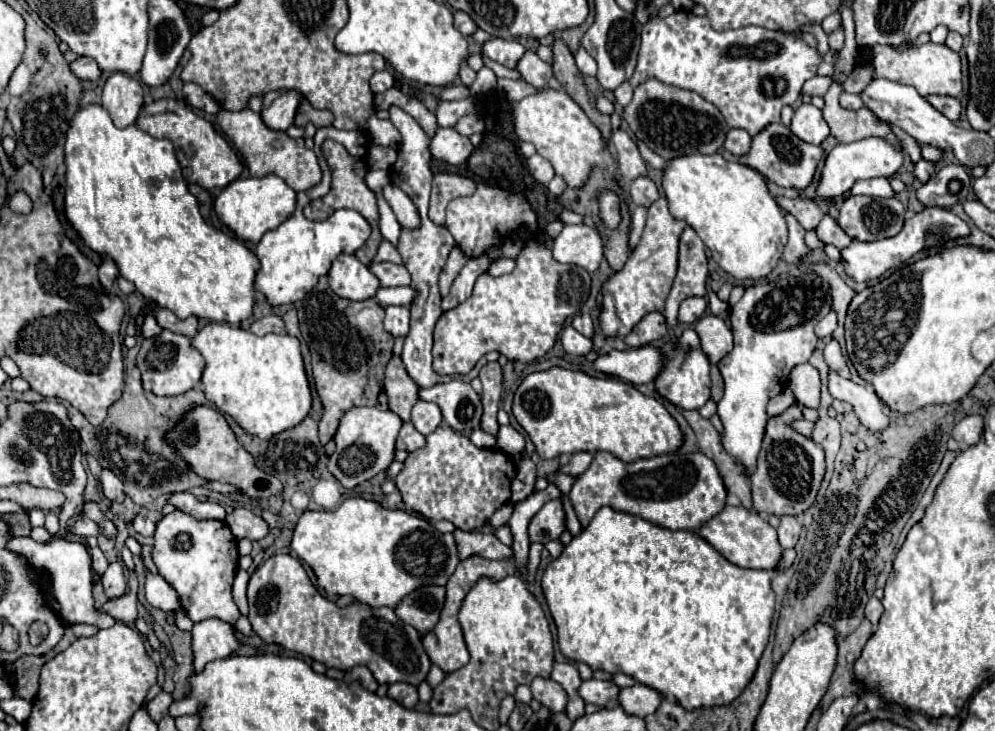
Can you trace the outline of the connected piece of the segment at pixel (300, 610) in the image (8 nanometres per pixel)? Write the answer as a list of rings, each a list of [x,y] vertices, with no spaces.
[[[273,555],[261,567],[257,567],[257,571],[249,579],[247,597],[249,597],[249,621],[253,625],[253,631],[267,643],[273,641],[277,645],[283,645],[285,649],[321,661],[327,667],[343,671],[349,671],[355,665],[367,665],[379,683],[407,681],[419,685],[429,673],[431,661],[421,645],[421,635],[415,627],[403,623],[389,607],[373,609],[365,603],[351,603],[347,607],[339,607],[337,603],[325,599],[311,583],[299,559],[291,555]]]

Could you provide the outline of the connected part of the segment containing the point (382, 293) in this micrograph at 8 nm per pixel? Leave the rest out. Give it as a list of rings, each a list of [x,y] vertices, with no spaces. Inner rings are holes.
[[[391,287],[391,289],[379,289],[375,297],[383,307],[387,305],[407,305],[409,307],[415,295],[417,293],[413,287]]]

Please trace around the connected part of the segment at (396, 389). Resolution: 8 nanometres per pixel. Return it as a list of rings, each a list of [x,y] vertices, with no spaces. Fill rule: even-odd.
[[[397,355],[391,357],[385,371],[385,393],[389,397],[389,409],[397,413],[403,421],[407,421],[411,415],[411,407],[417,401],[419,387],[411,381],[407,371],[403,369],[401,357]]]

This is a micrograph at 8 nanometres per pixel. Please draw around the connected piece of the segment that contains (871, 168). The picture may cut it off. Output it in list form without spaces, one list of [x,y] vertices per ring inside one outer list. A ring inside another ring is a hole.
[[[867,137],[861,141],[853,141],[847,145],[837,145],[831,149],[831,153],[825,157],[825,165],[821,169],[821,179],[815,191],[815,197],[825,199],[839,199],[845,193],[851,191],[851,187],[861,179],[873,179],[873,177],[891,177],[903,163],[903,151],[895,149],[887,141],[879,137]]]

